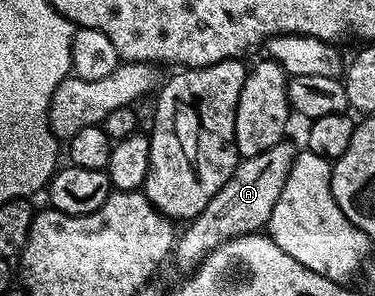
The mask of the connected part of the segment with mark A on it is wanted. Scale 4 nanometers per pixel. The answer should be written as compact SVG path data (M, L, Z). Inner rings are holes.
M280 140L260 155L243 158L224 187L209 200L204 211L200 211L200 215L196 215L183 228L186 229L183 233L181 230L172 250L172 261L186 269L182 271L193 270L203 257L224 242L243 237L246 233L265 230L269 226L272 208L287 182L296 156L296 148L289 141Z

